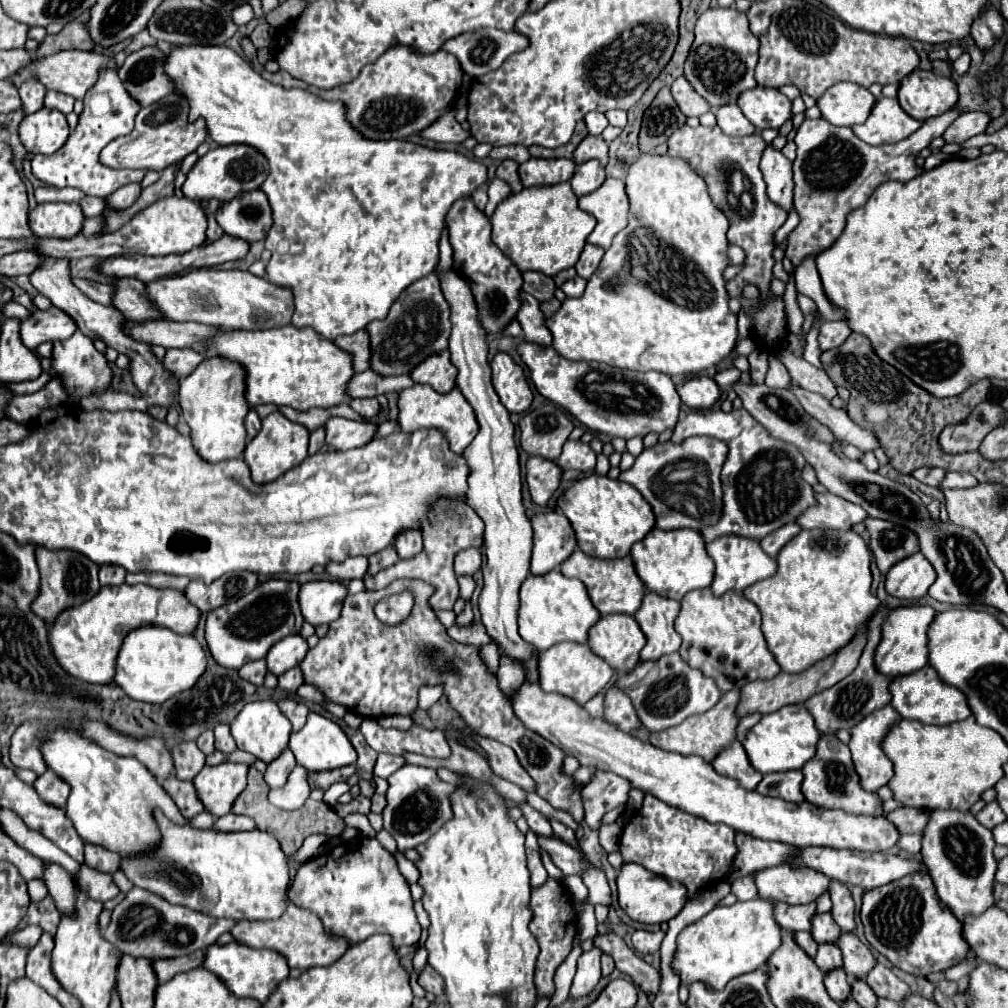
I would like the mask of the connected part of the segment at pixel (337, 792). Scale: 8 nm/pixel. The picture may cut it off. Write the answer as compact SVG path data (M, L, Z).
M338 782L335 785L331 785L327 791L325 791L325 797L323 797L323 801L325 803L329 803L331 807L337 803L337 797L340 797L344 793L347 793L350 790L350 786L347 782Z

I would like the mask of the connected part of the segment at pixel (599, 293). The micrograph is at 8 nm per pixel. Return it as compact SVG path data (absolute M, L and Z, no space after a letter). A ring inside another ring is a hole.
M641 155L641 159L637 163L633 163L629 167L627 179L627 195L629 195L629 223L623 231L619 231L613 239L613 245L605 251L599 267L595 269L595 273L591 275L591 279L587 281L587 289L581 297L577 299L565 299L561 309L547 319L547 327L553 333L553 349L571 359L571 361L579 361L579 359L593 359L593 361L603 361L615 367L623 367L623 369L635 369L635 371L661 371L667 375L687 375L687 373L697 373L697 371L705 371L709 367L717 367L723 359L727 359L739 339L739 331L737 331L737 315L729 309L729 295L727 295L727 281L723 277L723 271L731 265L729 257L727 257L727 227L729 221L727 217L713 205L707 187L703 183L703 179L689 169L689 163L685 159L673 159L669 155ZM631 259L641 259L641 279L637 279L633 275L633 267L631 267Z

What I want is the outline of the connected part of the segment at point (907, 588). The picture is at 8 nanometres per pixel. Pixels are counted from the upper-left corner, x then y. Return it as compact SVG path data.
M915 553L889 569L885 577L885 589L897 599L919 601L923 595L927 595L933 581L935 569L921 553Z

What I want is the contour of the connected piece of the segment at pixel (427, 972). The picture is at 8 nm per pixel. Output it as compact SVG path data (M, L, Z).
M425 967L423 973L419 975L419 985L427 991L427 993L433 993L433 995L445 995L445 987L443 987L443 977L433 969L433 967Z

